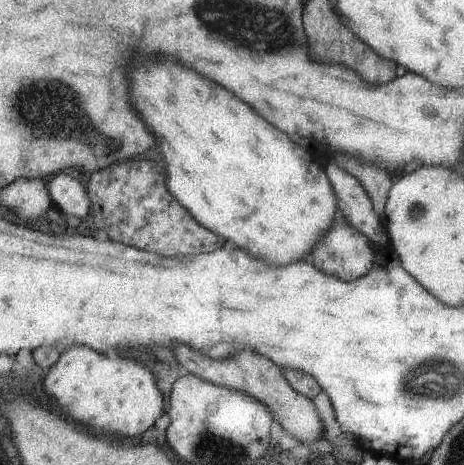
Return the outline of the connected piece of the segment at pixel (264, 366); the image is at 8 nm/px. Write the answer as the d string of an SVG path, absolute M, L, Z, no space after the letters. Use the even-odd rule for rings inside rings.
M177 344L171 350L176 361L190 373L221 387L248 393L267 404L272 409L275 419L279 419L285 430L300 442L306 444L309 440L324 438L323 422L313 400L294 390L287 381L284 368L273 360L251 349L239 351L238 354L231 355L229 359L210 358L185 344Z

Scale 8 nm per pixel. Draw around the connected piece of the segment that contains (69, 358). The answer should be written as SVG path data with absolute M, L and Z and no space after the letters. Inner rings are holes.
M73 346L53 366L45 386L51 396L57 396L65 412L93 426L95 430L139 436L155 426L165 412L165 398L157 384L158 375L158 370L151 372L139 360L125 356L111 358L89 346Z

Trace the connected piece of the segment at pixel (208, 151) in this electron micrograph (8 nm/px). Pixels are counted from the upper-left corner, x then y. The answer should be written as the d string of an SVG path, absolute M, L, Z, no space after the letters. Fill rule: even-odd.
M141 56L137 58L139 64L135 64L131 68L131 100L135 100L135 112L139 112L139 116L143 116L143 120L147 120L147 124L151 124L151 132L155 132L155 136L159 136L159 146L163 150L163 156L167 160L169 166L169 178L167 178L167 188L171 188L171 194L193 212L193 216L207 228L211 228L213 232L223 236L232 242L237 242L237 246L247 248L249 252L253 252L255 257L261 257L267 263L275 265L287 265L291 262L301 260L309 260L309 254L314 250L315 246L321 243L326 233L335 226L335 222L339 220L341 211L339 208L339 198L335 194L334 184L329 182L327 174L323 172L321 164L315 160L313 154L305 154L305 148L295 144L285 132L281 132L279 128L275 128L273 124L269 124L253 106L249 106L247 102L243 102L239 96L235 96L231 90L223 88L221 84L209 80L207 76L183 66L181 62L175 60L163 60L163 56Z

